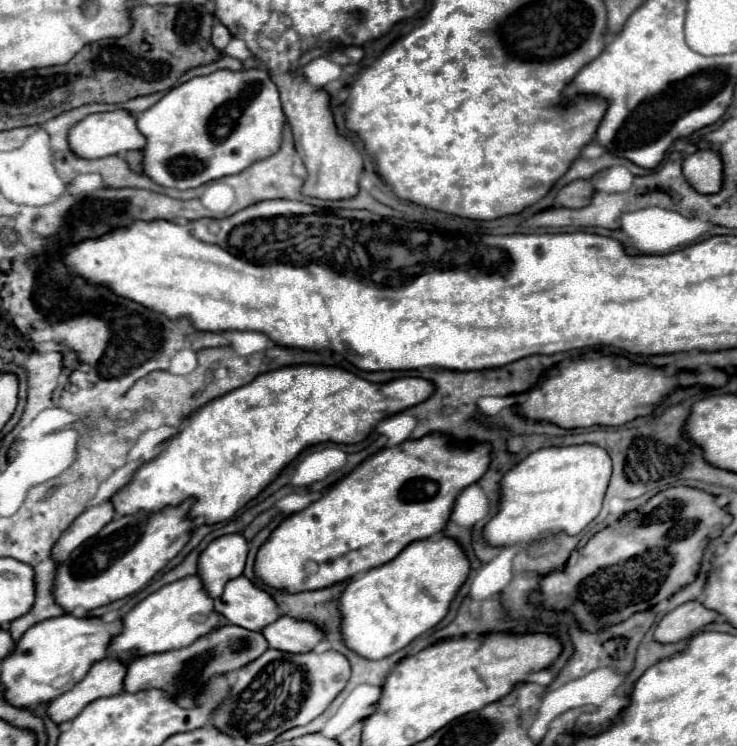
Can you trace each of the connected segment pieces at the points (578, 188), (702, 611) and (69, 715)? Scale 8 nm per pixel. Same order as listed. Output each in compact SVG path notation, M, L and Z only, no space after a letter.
M577 179L569 185L565 185L559 193L557 193L557 199L555 199L555 205L561 205L561 207L571 207L571 209L577 209L577 207L585 207L591 203L595 195L595 187L589 179Z
M689 601L679 605L675 611L667 613L655 629L655 639L659 643L677 643L693 637L705 625L717 619L715 611L709 611L701 601Z
M109 657L97 661L81 683L51 701L49 717L55 723L63 723L77 717L91 701L121 693L121 679L125 679L125 667L127 663L117 663L117 659Z

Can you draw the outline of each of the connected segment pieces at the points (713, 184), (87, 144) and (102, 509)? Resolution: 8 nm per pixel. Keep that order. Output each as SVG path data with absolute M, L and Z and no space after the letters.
M705 149L685 157L683 175L699 193L721 191L721 155L713 149Z
M115 109L109 113L87 115L83 121L79 121L69 131L69 145L71 145L71 151L79 157L99 159L99 157L109 157L109 155L145 147L145 135L141 135L141 131L137 131L137 115L135 113L131 113L127 109Z
M109 499L81 513L77 521L71 523L71 527L61 535L61 539L53 547L53 559L57 563L65 561L73 549L77 549L89 537L97 535L113 517L115 515L113 515L113 507L109 507Z

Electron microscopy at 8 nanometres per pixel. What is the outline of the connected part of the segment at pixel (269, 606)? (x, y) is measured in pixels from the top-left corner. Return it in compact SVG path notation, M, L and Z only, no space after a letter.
M245 575L225 585L223 595L215 599L215 611L225 615L229 623L251 631L263 631L279 617L275 599L255 587Z

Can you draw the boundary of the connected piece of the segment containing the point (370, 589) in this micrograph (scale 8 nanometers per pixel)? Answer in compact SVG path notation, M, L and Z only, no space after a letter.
M439 535L415 541L393 561L357 573L349 579L339 599L343 613L341 633L347 647L365 659L383 659L401 651L447 615L447 609L469 577L469 571L471 561L461 545L447 535Z

